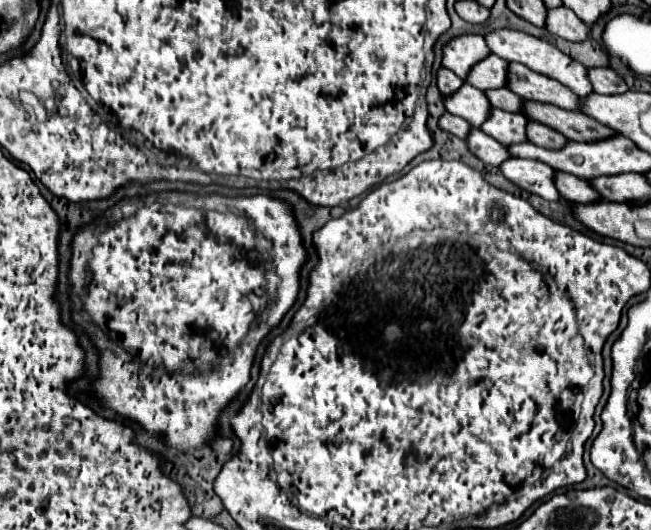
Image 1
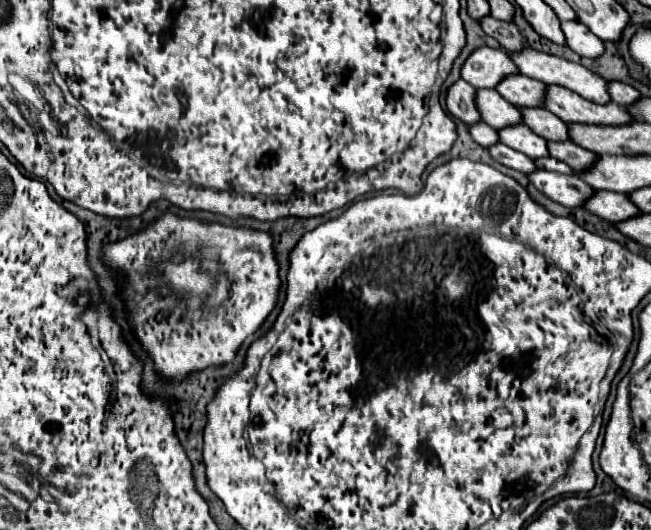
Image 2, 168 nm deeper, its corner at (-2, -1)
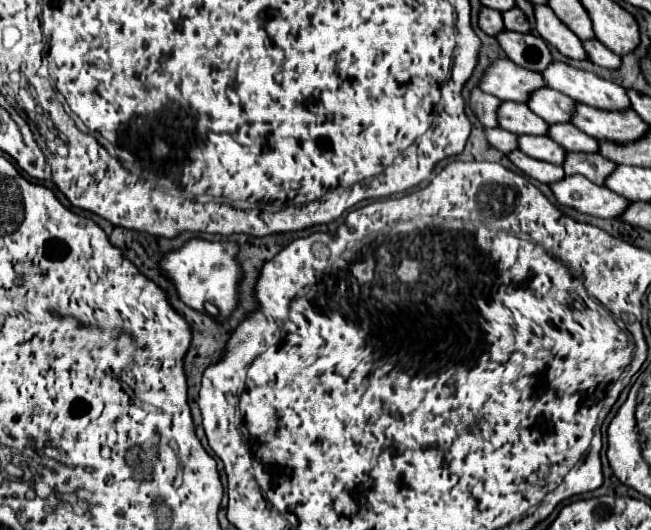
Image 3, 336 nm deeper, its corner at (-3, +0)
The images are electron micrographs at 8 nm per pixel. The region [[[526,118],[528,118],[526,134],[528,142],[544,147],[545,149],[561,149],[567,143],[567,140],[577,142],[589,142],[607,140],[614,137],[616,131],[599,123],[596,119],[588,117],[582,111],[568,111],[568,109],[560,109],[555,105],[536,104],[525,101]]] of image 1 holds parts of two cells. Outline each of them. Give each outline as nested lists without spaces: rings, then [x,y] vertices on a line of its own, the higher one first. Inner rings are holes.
[[[525,101],[526,118],[543,123],[564,135],[570,141],[589,142],[607,140],[616,131],[588,117],[582,111],[568,111],[555,105],[536,104]]]
[[[528,120],[526,134],[528,142],[549,150],[561,149],[568,140],[564,135],[555,131],[555,129],[533,120]]]

